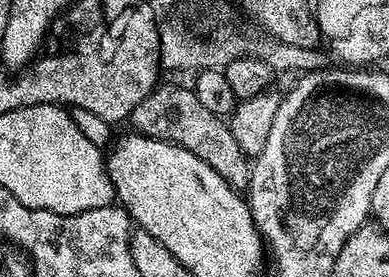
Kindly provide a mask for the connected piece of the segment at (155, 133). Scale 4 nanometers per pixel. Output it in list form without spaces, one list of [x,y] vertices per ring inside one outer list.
[[[161,84],[149,95],[148,100],[134,107],[130,125],[143,137],[165,141],[198,155],[202,163],[210,163],[210,167],[214,167],[214,171],[218,171],[218,175],[222,175],[222,179],[233,189],[247,190],[250,176],[249,157],[238,147],[238,142],[231,134],[229,122],[209,112],[192,87],[183,89],[180,85]]]

